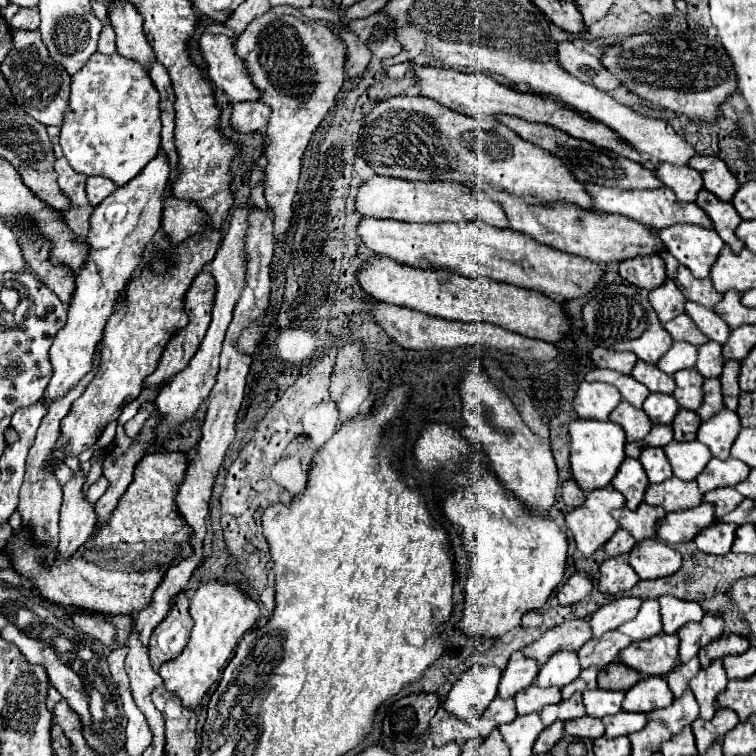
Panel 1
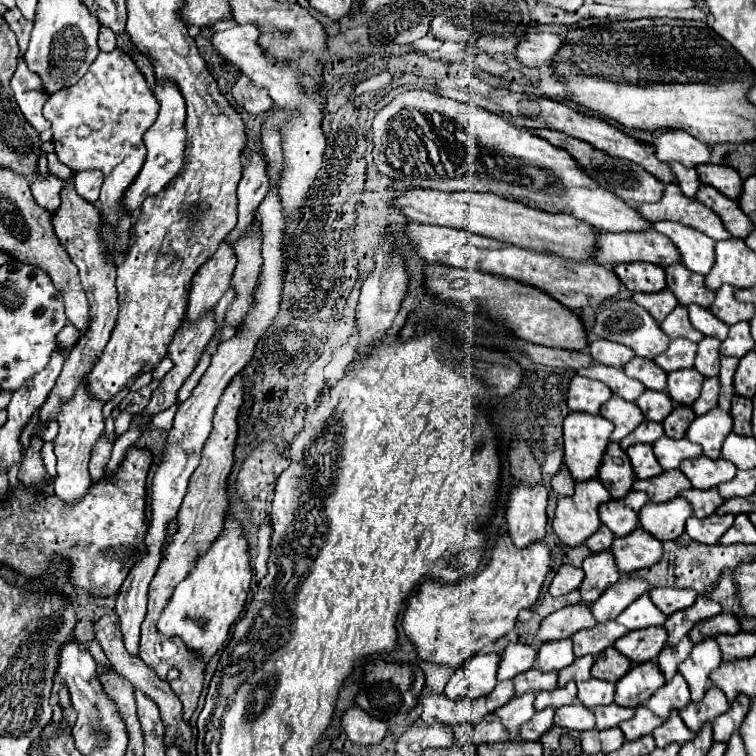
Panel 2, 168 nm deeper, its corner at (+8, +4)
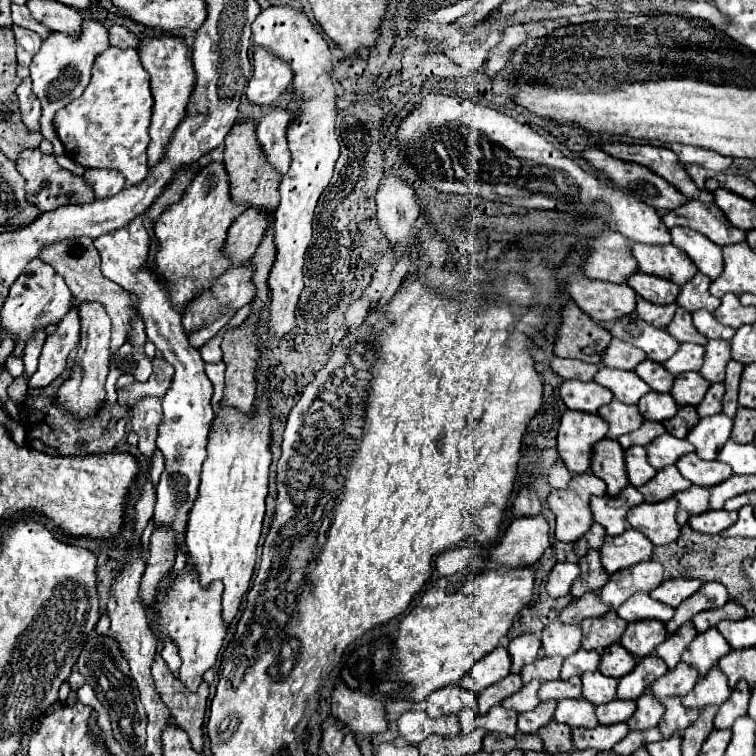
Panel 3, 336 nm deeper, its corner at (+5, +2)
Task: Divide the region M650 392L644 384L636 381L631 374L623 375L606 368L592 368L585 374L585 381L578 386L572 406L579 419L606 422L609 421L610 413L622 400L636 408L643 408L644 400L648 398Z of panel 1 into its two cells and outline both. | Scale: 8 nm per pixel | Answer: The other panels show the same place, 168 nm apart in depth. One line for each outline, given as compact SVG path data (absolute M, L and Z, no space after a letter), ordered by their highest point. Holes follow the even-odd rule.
M592 368L585 374L586 382L608 383L620 391L622 399L636 408L643 408L644 400L650 395L650 390L639 383L631 374L622 373L606 368Z
M585 380L578 386L572 406L579 419L606 422L622 400L616 387L608 383L589 383Z

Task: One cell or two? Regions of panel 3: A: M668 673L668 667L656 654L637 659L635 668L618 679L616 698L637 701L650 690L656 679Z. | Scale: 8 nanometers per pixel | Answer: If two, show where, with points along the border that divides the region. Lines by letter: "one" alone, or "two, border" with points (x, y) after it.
A: one

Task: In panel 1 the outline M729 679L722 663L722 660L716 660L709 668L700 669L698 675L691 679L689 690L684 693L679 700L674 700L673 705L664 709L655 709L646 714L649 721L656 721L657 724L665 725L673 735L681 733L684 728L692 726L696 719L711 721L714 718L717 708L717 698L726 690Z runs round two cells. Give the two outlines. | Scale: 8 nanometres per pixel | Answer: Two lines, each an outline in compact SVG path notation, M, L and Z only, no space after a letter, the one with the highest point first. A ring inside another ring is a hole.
M716 660L709 668L700 669L698 675L691 679L689 690L692 690L699 706L699 719L711 721L717 708L717 698L726 690L729 679L722 663Z
M687 690L683 697L674 700L673 705L664 709L655 709L646 714L649 721L656 721L657 724L665 725L673 735L681 733L684 728L692 726L692 723L699 719L699 706L692 690Z

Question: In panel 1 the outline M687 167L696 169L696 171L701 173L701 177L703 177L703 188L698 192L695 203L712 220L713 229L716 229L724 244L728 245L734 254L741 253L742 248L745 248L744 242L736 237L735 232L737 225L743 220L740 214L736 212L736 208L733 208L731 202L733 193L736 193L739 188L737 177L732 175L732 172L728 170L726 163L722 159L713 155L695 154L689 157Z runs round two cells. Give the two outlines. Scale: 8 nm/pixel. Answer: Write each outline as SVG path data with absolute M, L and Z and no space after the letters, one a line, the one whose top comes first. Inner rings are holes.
M695 154L689 157L687 167L696 169L703 177L703 188L721 201L731 202L739 188L737 177L732 175L722 159L713 155Z
M702 188L695 203L712 220L713 229L716 229L724 244L728 245L734 254L741 253L742 248L745 248L744 242L736 237L735 232L737 225L743 220L736 208L733 208L732 202L721 201L716 195Z

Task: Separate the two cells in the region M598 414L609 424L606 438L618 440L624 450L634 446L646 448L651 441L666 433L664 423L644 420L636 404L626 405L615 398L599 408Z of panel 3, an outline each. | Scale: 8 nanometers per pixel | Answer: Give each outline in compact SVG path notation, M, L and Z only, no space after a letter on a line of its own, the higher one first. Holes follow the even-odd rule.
M615 398L608 405L599 408L598 414L609 424L606 438L614 440L618 440L626 433L632 433L644 423L636 404L626 405Z
M644 420L644 423L642 423L637 430L619 437L618 442L624 450L634 446L646 448L651 441L658 438L659 435L663 435L663 433L666 433L664 423Z

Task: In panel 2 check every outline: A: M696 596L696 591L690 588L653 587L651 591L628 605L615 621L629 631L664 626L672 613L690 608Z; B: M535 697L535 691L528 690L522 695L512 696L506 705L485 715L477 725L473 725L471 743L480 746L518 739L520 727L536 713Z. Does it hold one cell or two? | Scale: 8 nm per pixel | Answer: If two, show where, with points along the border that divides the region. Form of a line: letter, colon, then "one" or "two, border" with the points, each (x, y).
A: two, border (648, 593), (651, 602), (667, 616)
B: two, border (495, 711), (495, 714), (507, 728), (509, 739)

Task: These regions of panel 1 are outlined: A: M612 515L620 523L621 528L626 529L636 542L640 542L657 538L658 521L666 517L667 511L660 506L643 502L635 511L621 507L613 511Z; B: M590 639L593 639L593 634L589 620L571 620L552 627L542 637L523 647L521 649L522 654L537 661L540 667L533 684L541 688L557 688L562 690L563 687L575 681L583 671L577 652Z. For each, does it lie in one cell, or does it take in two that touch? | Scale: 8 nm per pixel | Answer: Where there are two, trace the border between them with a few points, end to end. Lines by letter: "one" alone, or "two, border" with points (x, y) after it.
A: one
B: two, border (576, 652), (560, 649), (540, 667)

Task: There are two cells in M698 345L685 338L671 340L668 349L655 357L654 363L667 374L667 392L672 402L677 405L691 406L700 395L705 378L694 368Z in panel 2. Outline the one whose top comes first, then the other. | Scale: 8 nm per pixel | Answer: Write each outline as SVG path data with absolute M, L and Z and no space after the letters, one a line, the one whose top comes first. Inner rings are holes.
M685 338L671 340L668 349L655 357L654 363L664 372L694 368L698 345Z
M696 368L667 373L667 392L677 405L691 406L700 395L705 378Z

